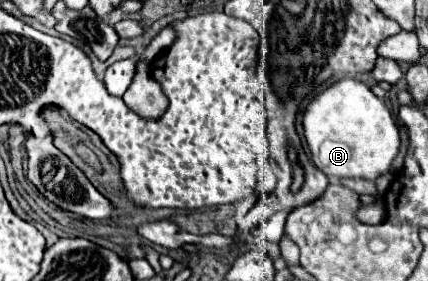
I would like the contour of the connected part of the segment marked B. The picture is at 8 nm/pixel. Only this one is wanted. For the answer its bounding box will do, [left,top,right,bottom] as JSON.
[303,77,401,181]

